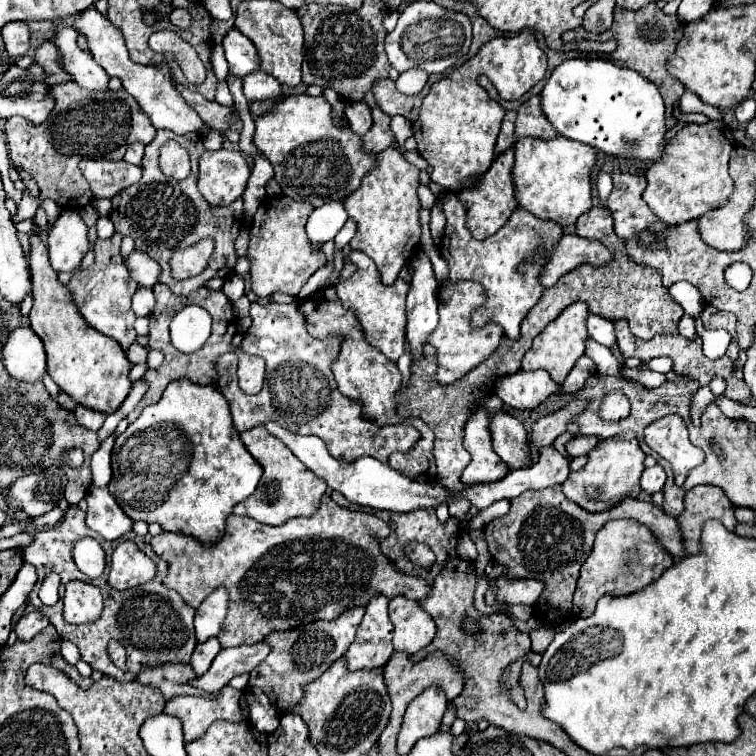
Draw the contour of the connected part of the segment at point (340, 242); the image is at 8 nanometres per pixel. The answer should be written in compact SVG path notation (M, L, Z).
M349 218L346 221L345 225L339 231L339 233L334 238L335 242L335 251L342 249L345 245L347 245L352 237L354 237L357 230L357 225L353 219Z

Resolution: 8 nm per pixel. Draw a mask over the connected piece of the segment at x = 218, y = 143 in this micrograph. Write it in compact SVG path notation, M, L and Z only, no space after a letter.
M209 130L203 134L203 144L206 150L214 151L222 148L223 137L220 132Z

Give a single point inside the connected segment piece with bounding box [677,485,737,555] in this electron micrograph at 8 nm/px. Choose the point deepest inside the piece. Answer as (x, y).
(704, 502)

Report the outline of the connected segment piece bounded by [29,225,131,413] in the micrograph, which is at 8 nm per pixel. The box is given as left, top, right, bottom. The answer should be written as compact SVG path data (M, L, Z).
M37 225L29 233L29 243L29 269L33 281L33 309L29 313L29 325L45 345L47 373L61 387L61 391L71 395L79 405L103 413L117 411L131 391L131 363L127 361L125 351L117 345L117 341L101 335L85 323L83 315L77 311L73 293L57 279L57 271L49 263L47 245L37 231Z

